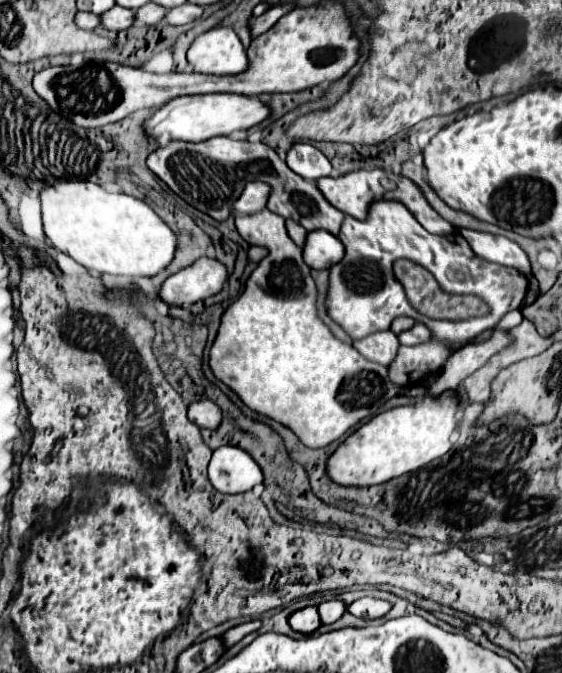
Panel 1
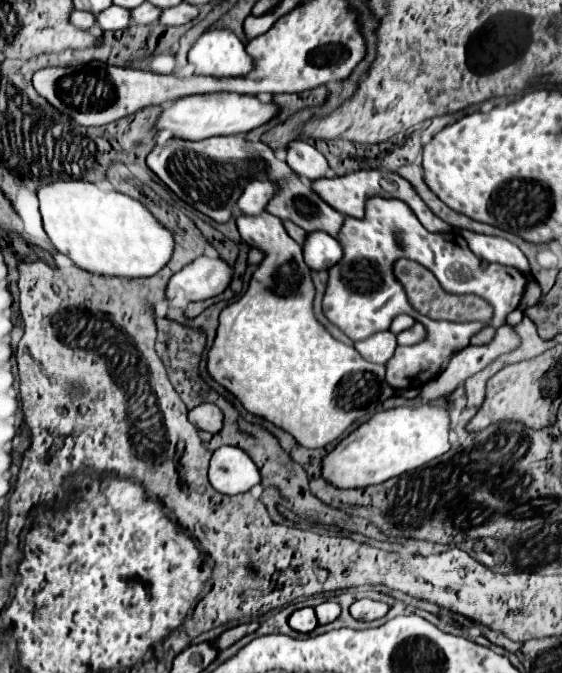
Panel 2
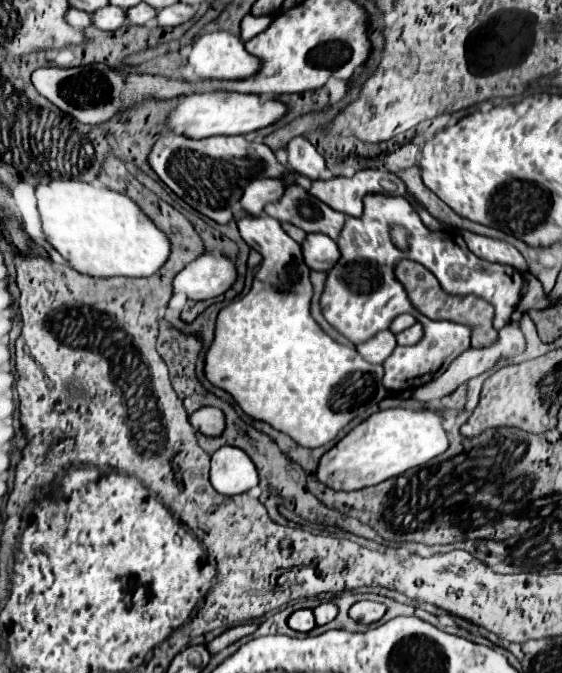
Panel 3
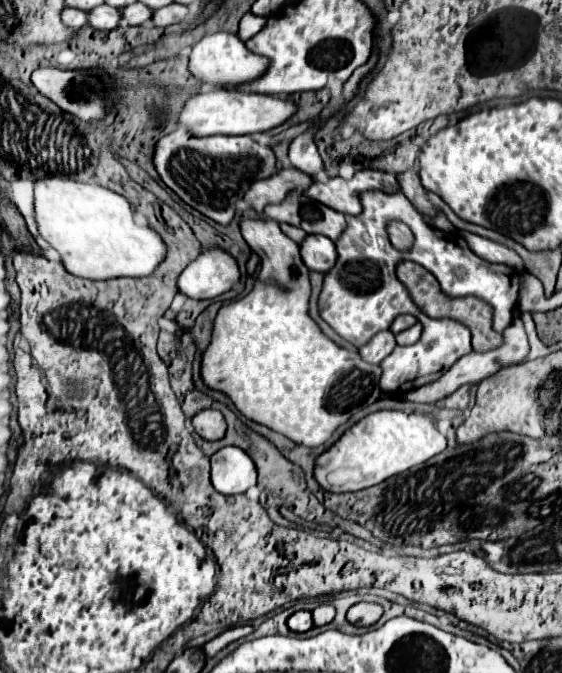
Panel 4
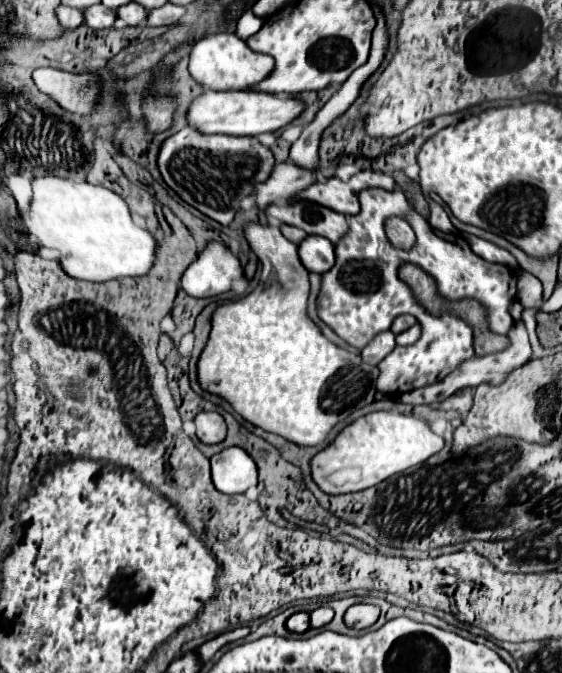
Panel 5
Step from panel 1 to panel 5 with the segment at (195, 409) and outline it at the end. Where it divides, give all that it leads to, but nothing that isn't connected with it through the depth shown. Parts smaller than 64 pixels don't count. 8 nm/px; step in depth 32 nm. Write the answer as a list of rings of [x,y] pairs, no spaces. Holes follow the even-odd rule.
[[[200,412],[194,418],[196,436],[204,444],[218,444],[226,438],[226,422],[218,412]]]

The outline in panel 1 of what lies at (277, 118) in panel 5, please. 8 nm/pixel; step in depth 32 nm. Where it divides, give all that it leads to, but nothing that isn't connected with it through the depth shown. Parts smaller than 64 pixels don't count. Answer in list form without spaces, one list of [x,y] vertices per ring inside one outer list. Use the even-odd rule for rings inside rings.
[[[202,94],[202,96],[180,96],[170,100],[166,106],[158,108],[152,118],[146,120],[146,134],[152,138],[160,138],[166,134],[170,140],[184,142],[202,142],[214,136],[232,134],[238,130],[248,130],[258,126],[270,116],[270,106],[264,104],[256,96],[240,96],[240,94]]]

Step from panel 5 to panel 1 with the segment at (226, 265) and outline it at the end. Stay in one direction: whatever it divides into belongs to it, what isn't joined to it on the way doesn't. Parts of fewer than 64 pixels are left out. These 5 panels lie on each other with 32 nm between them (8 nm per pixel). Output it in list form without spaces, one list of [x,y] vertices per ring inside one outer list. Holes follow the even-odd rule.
[[[202,256],[196,260],[196,264],[190,264],[188,268],[172,274],[160,290],[160,298],[166,304],[186,302],[194,304],[198,300],[210,298],[218,294],[228,280],[228,270],[222,262],[216,258]]]

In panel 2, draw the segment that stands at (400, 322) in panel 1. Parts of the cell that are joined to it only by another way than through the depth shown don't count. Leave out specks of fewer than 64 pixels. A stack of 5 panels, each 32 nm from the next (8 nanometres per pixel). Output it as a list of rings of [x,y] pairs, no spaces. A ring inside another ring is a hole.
[[[402,314],[402,316],[398,316],[394,322],[392,322],[392,326],[390,326],[390,330],[394,332],[394,334],[400,334],[402,330],[408,330],[410,326],[414,326],[414,318],[412,316],[408,316],[408,314]]]

